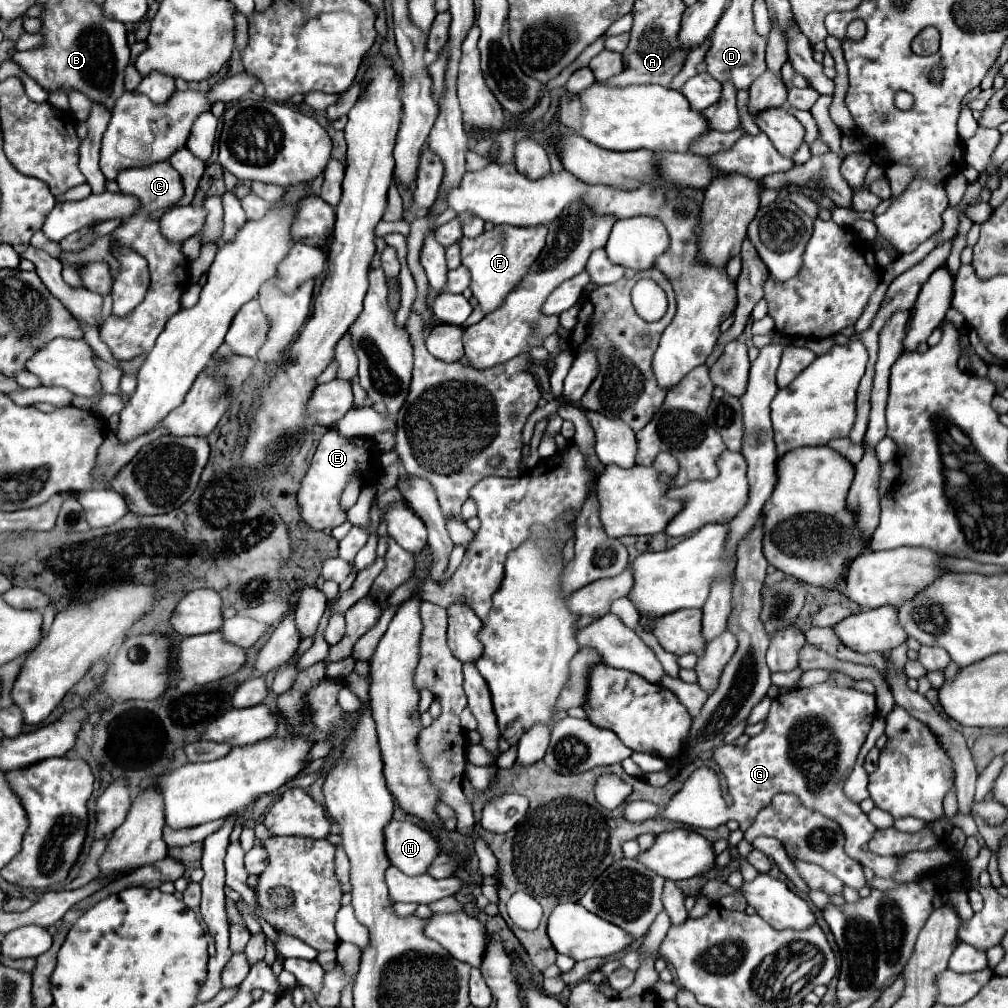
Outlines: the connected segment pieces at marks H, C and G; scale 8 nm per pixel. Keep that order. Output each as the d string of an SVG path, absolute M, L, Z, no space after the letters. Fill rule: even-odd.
M389 821L383 837L389 863L407 875L425 873L435 855L439 855L437 839L411 821Z
M169 161L125 169L119 173L117 183L123 193L131 193L141 201L141 211L145 213L175 207L183 197L181 175Z
M831 681L775 697L765 719L765 729L759 735L751 737L745 747L721 745L713 753L715 763L727 779L729 795L733 797L729 817L739 821L741 831L747 831L775 793L797 795L805 807L839 823L845 833L845 853L849 857L873 869L875 875L891 877L897 869L897 857L879 857L871 851L861 851L861 845L869 843L877 829L867 819L867 813L843 795L843 785L853 771L875 715L875 695L861 693L853 687L837 687Z

